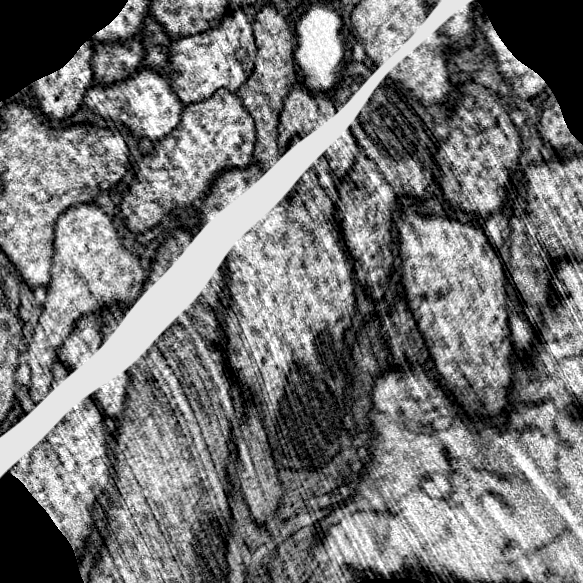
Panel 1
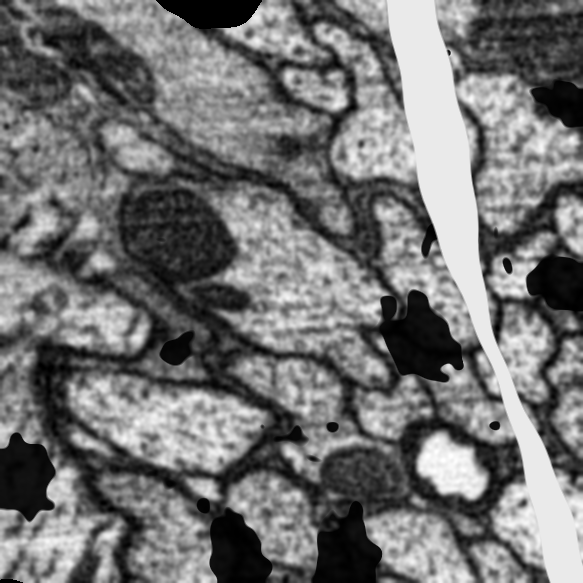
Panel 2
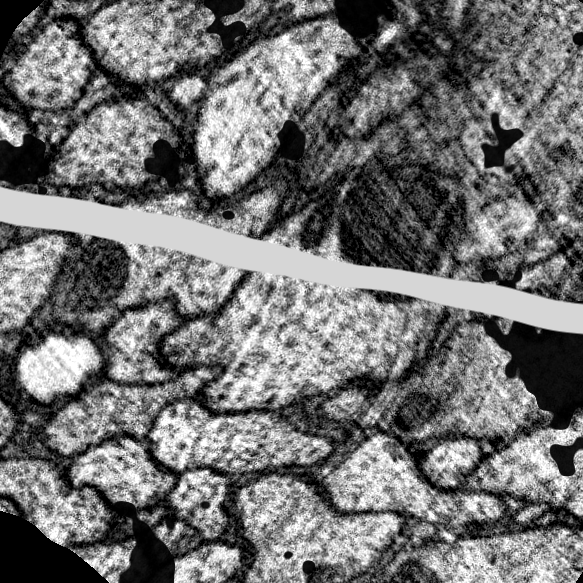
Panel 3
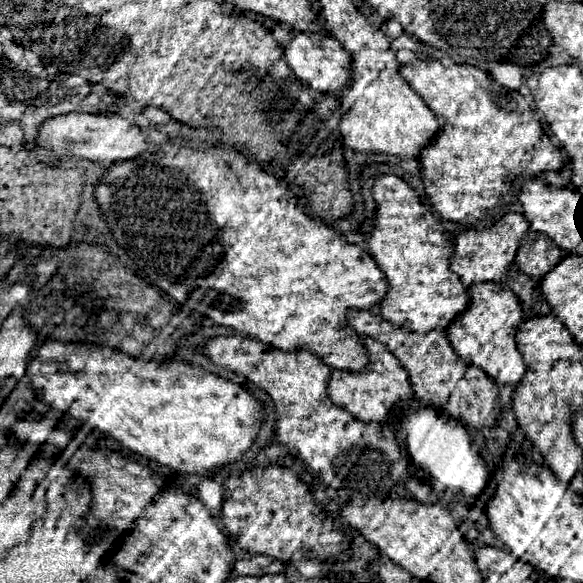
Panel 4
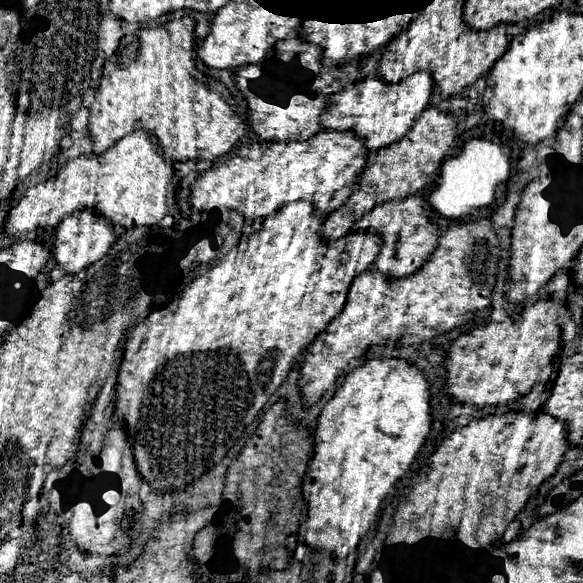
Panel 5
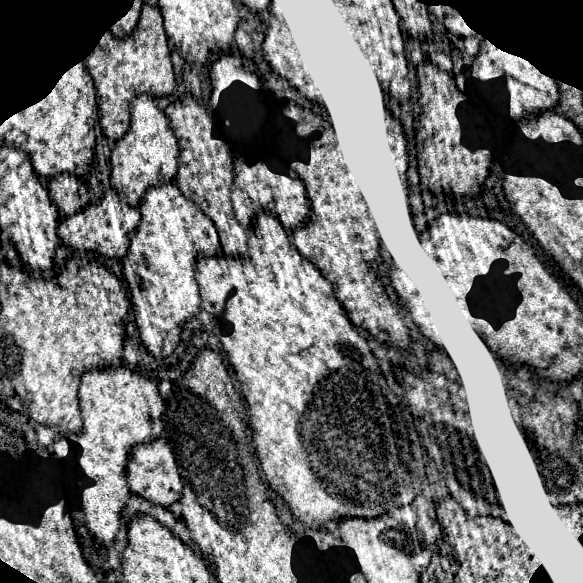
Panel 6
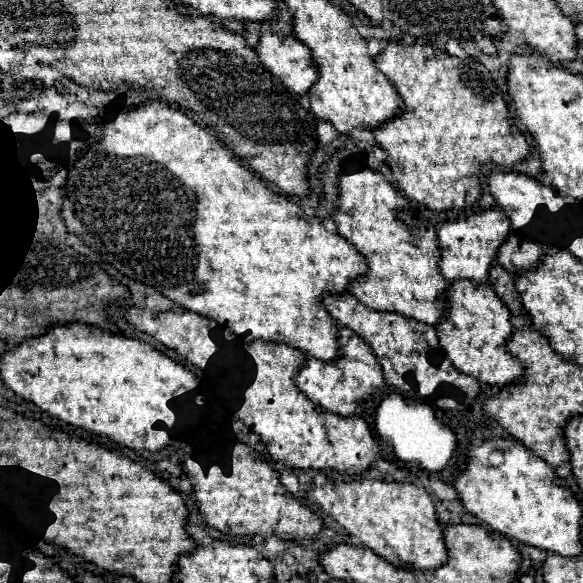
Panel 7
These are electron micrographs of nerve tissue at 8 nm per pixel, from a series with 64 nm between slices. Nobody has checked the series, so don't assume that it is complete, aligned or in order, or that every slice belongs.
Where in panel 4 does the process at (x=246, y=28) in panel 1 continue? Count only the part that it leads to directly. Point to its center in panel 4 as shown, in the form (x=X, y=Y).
(x=483, y=333)

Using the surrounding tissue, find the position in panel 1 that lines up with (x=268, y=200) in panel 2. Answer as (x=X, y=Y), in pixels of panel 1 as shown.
(x=242, y=370)

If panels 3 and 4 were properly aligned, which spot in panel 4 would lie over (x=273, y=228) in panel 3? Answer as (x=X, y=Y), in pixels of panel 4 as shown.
(x=261, y=338)

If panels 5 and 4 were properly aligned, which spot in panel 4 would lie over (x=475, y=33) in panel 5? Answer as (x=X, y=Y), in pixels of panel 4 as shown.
(x=563, y=429)

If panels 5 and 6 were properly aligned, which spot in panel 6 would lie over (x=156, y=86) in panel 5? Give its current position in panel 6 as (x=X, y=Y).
(x=46, y=326)

